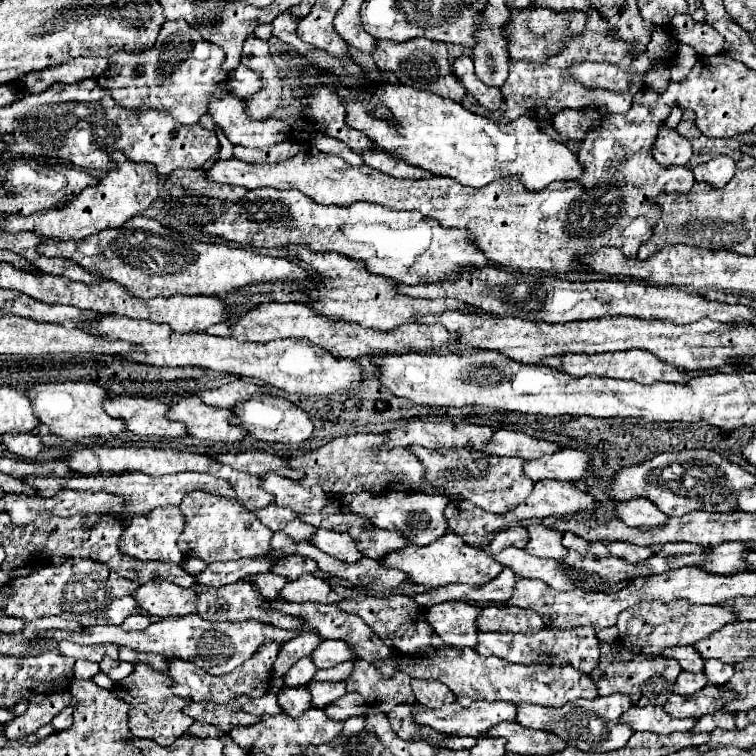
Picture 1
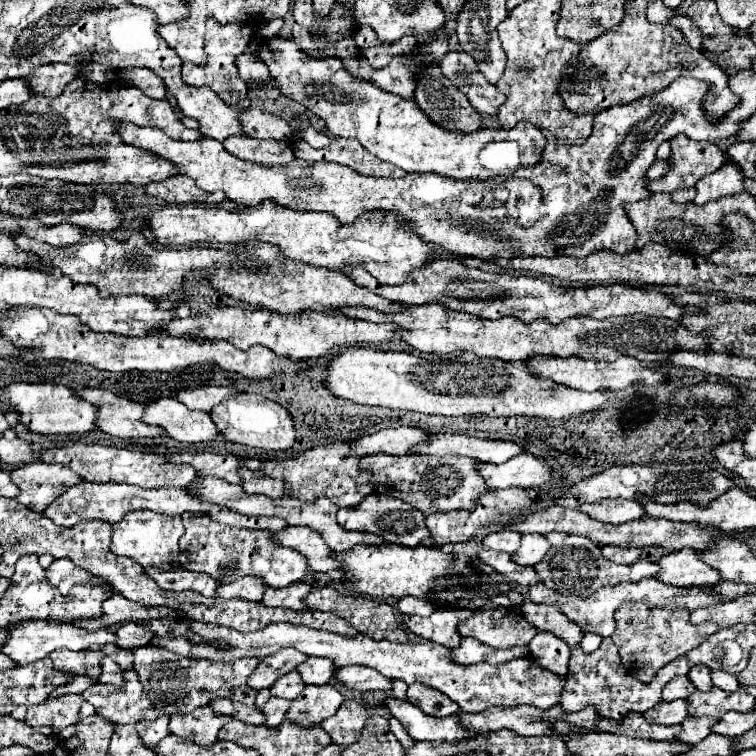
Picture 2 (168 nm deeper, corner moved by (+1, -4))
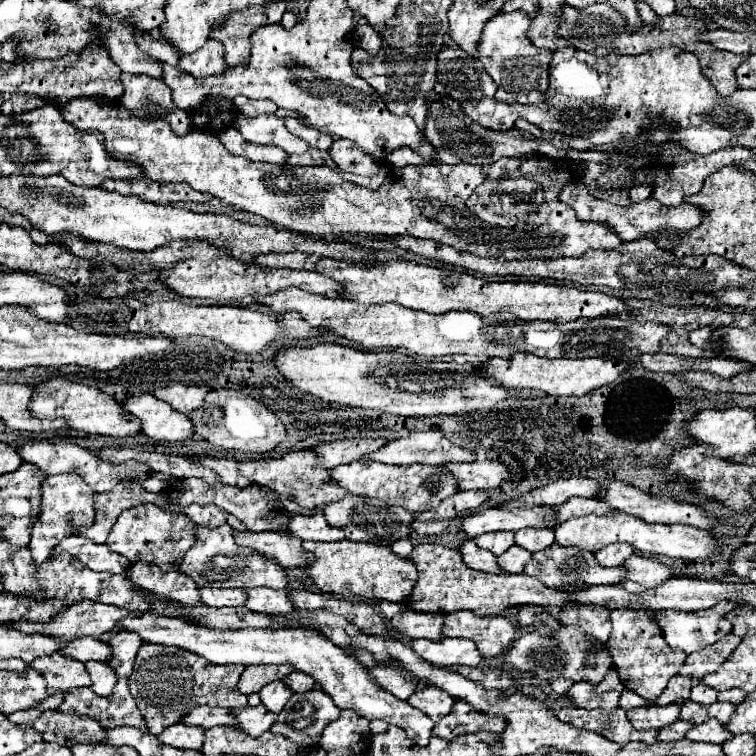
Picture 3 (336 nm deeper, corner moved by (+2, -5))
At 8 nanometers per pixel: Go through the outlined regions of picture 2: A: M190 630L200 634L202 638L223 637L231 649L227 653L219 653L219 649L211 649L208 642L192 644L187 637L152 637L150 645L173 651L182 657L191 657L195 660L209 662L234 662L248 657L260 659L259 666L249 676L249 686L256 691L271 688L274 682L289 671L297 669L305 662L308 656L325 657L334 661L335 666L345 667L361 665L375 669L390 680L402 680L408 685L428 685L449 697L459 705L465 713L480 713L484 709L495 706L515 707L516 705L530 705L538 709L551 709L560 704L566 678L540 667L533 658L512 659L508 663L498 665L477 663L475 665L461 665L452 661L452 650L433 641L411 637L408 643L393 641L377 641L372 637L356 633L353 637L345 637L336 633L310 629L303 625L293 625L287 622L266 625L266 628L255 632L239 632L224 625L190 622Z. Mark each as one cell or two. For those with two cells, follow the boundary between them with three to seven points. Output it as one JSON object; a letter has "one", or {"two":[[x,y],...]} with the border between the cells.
{"A":{"two":[[307,656],[294,647],[283,647],[260,659]]}}

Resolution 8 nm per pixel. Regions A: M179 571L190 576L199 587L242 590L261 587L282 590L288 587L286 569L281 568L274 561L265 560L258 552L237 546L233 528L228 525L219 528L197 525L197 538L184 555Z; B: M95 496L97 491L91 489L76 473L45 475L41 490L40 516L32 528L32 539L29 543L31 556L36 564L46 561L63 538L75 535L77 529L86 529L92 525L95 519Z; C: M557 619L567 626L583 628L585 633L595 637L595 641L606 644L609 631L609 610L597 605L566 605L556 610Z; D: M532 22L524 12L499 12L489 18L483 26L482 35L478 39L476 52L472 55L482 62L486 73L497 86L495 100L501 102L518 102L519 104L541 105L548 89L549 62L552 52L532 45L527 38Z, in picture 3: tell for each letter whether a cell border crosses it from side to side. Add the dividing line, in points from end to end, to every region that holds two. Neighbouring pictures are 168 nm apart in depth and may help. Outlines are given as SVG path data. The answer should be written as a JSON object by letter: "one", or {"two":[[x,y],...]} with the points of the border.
{"A":"one","B":"one","C":"one","D":"one"}

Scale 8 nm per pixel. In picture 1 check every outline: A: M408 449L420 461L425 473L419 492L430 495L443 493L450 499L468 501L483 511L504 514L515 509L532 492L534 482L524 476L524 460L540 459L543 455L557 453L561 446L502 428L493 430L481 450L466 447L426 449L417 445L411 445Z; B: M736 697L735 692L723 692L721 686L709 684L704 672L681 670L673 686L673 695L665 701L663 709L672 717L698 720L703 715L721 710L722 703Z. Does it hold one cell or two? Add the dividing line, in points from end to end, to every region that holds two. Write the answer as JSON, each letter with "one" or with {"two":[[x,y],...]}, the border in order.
{"A":{"two":[[480,450],[489,454],[525,459]]},"B":{"two":[[709,684],[691,694],[673,693]]}}

